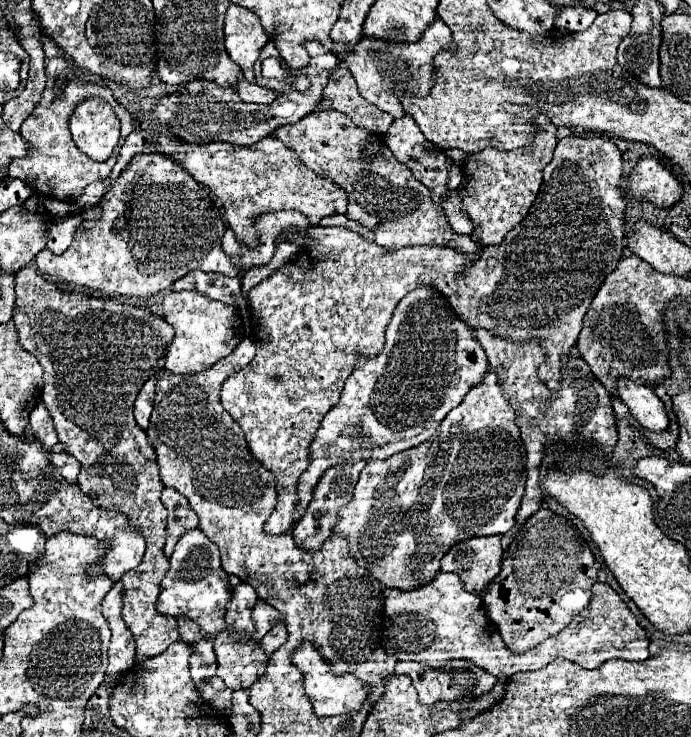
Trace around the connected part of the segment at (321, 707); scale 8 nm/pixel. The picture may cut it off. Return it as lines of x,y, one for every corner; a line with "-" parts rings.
310,642
302,644
294,652
292,662
304,674
304,690
306,690
306,696
310,698
312,706
314,706
314,714
316,716
338,716
338,714
344,714
344,712
358,710
360,704
364,702
366,694
368,694
368,688
362,682
356,682
354,676
334,676
330,672
330,668
326,666
326,662
322,660
322,656
316,650
316,646
310,644

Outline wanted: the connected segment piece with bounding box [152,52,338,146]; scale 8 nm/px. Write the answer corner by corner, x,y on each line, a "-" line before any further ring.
332,52
312,54
312,60
302,70
290,70
292,74
304,74
310,78
312,86
306,94
296,94
288,84
276,82
278,98
270,106
262,104
244,104
238,98
238,92
234,88
218,86
210,80
194,80
192,84
180,86
170,96
162,98
156,108
152,110
154,120
160,124
166,124
170,132
186,142
230,142
238,146
252,146
254,142
266,138
276,128
284,124
294,124
300,118
312,114
322,100
322,90
326,88
330,80
330,70
334,70
338,64
338,58

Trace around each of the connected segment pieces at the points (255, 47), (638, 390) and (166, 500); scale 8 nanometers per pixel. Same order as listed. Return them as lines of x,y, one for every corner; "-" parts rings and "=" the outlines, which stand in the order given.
230,4
224,20
224,46
232,62
236,62
246,80
254,82
254,62
260,56
262,46
268,42
268,36
258,20
248,8
=
630,378
618,380
618,396
626,402
630,414
648,430
660,432
668,428
668,416
664,412
664,404
652,392
650,386
638,384
=
164,488
162,490
162,504
168,510
168,524
166,524
166,546
164,546
164,556
172,556
172,548
178,542
178,538
184,534
190,524
198,524
196,512
188,506
188,502
182,498
182,494
174,488

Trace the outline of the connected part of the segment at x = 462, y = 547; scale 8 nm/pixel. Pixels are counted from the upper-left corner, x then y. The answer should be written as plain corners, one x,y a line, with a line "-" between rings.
476,536
476,538
454,544
450,548
450,552
446,552
446,556
440,560
440,564
442,564
442,572
456,572
470,592
482,594
486,590
488,582
500,572
502,554
504,554
504,550
500,546
500,536
486,536
486,538

